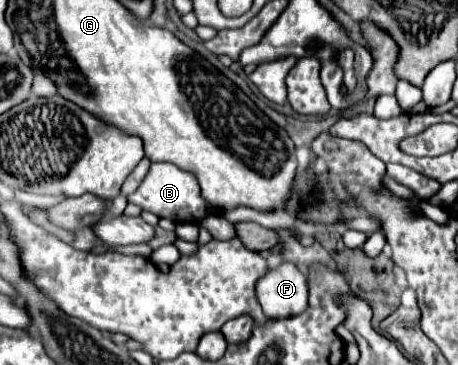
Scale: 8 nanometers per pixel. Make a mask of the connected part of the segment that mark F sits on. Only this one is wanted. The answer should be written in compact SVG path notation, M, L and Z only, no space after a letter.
M281 263L257 281L257 299L269 319L285 319L307 309L307 277L293 263Z

